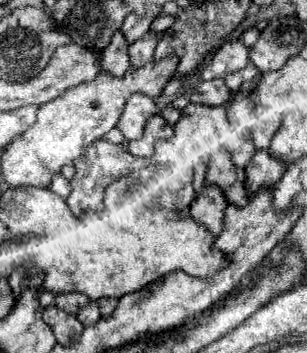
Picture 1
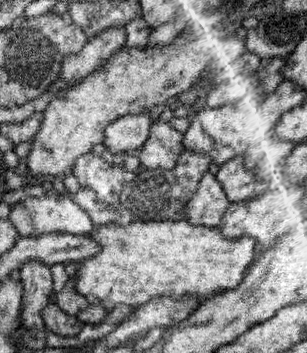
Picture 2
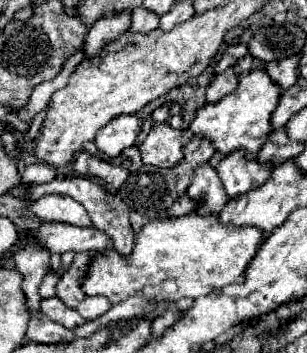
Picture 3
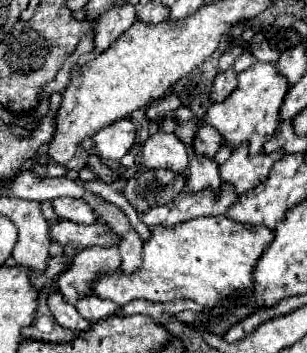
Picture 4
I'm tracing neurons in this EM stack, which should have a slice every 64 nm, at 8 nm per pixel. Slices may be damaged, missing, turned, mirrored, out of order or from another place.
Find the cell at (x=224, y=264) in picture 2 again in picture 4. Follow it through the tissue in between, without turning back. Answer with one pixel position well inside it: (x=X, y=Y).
(x=209, y=260)

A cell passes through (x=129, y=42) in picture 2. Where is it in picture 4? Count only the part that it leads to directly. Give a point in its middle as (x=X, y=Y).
(x=153, y=12)

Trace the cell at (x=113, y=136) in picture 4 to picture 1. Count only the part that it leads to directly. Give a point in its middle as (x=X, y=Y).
(x=139, y=109)

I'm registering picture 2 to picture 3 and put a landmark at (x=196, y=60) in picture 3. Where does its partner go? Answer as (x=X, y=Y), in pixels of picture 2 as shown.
(x=200, y=65)

